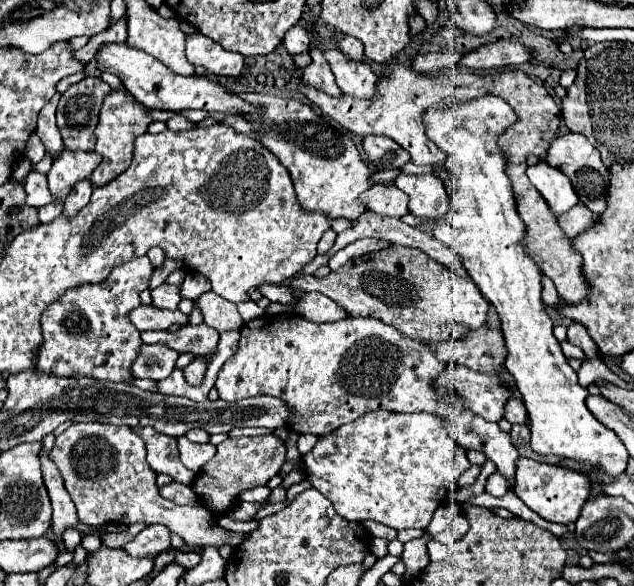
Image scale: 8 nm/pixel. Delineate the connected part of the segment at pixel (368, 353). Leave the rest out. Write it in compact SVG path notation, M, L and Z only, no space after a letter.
M281 313L281 315L263 315L243 325L239 347L235 355L225 361L223 369L219 371L215 387L223 401L237 401L253 395L275 395L287 401L289 407L295 407L295 413L289 419L289 429L297 433L311 433L317 437L327 435L337 427L357 419L365 411L375 411L375 409L403 411L403 413L425 411L425 413L441 415L447 423L451 437L455 437L455 441L461 443L465 449L483 451L487 459L495 463L497 473L507 479L509 491L513 491L519 453L511 443L509 433L501 431L497 423L489 423L483 417L477 417L461 409L461 401L449 401L449 397L445 397L445 401L437 401L437 395L433 393L429 381L437 377L441 369L447 369L447 365L441 365L425 343L405 337L401 331L383 323L381 319L345 317L335 323L311 323L301 317L295 317L293 313Z

